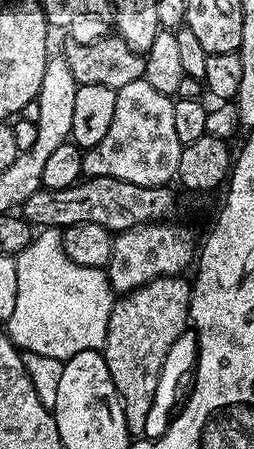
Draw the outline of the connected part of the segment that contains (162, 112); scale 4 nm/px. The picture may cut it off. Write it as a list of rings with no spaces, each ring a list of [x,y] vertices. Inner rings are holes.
[[[145,80],[130,82],[116,89],[110,130],[98,146],[84,152],[84,176],[122,178],[122,182],[158,188],[176,180],[181,147],[174,130],[173,97],[158,94]]]

